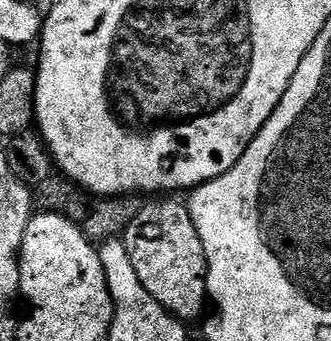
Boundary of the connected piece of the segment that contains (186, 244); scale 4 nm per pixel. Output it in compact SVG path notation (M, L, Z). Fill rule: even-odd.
M158 199L155 205L143 204L140 215L132 219L124 234L128 259L132 259L132 267L136 267L136 275L140 275L140 283L160 307L164 307L183 323L191 323L208 309L208 263L204 255L204 243L200 243L200 231L196 231L196 223L192 223L192 215L185 204L178 199Z

